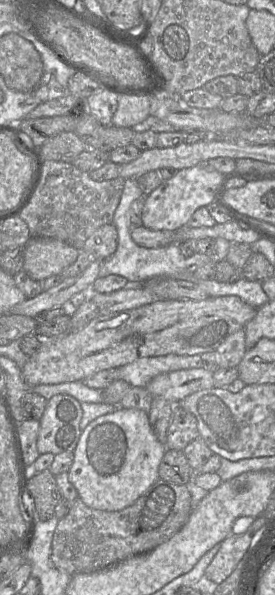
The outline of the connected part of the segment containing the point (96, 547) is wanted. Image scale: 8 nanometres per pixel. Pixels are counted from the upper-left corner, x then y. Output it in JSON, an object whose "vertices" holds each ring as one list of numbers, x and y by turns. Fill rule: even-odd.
{"vertices":[[158,479,132,505,119,511,88,507,79,497,54,531,51,561,69,575,91,573,129,557,147,553,174,536,192,511,191,494,186,485]]}

